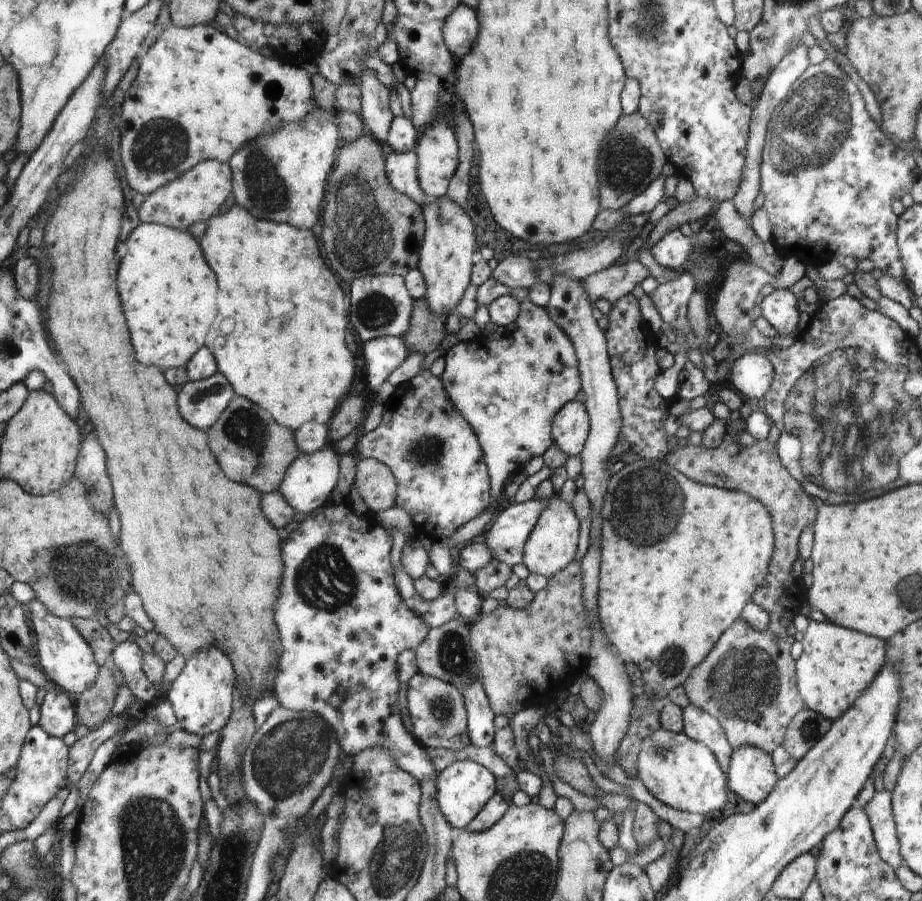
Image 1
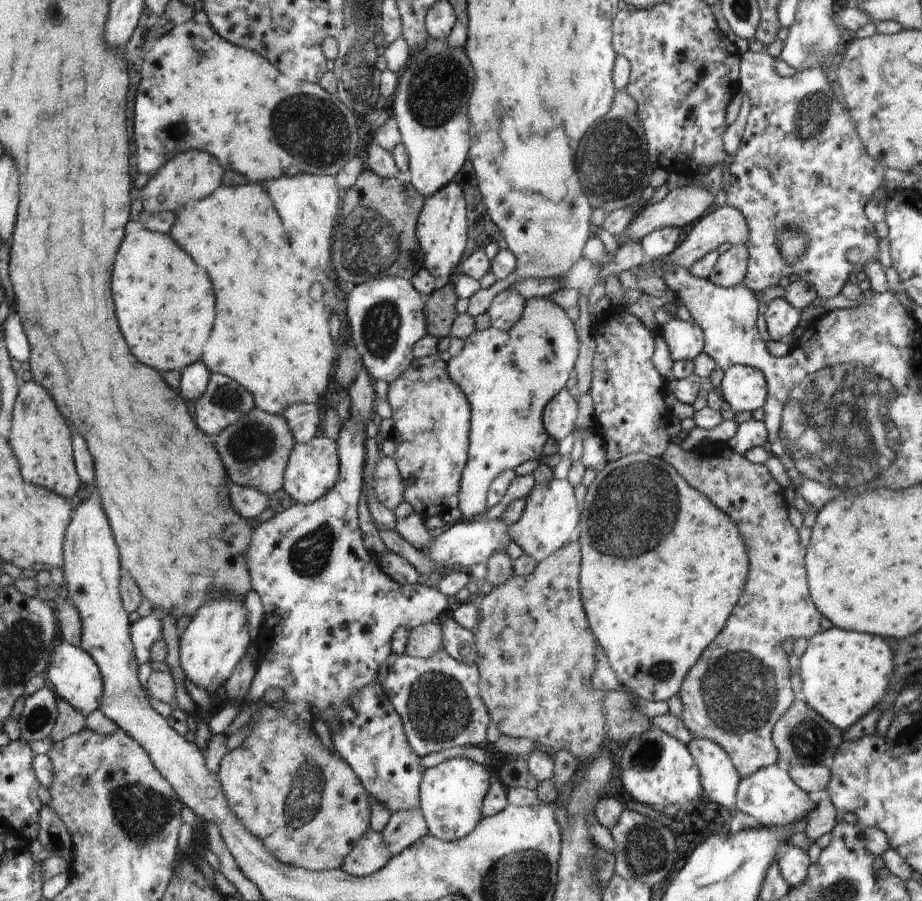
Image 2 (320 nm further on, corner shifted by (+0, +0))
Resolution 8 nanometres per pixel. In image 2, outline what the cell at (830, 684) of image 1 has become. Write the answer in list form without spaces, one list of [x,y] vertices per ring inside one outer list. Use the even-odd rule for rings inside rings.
[[[838,627],[807,636],[807,639],[806,651],[800,658],[801,697],[844,732],[882,704],[891,690],[895,661],[892,650],[881,636]]]

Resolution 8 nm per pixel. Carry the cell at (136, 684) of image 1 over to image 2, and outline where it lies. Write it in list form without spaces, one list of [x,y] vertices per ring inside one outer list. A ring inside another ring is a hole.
[[[154,613],[131,624],[131,640],[135,644],[135,655],[139,663],[150,662],[151,648],[163,638],[162,621]]]

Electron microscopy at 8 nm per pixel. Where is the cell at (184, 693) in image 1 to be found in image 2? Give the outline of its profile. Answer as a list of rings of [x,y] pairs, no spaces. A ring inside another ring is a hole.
[[[224,592],[220,600],[204,604],[194,614],[179,641],[180,662],[186,680],[191,680],[197,687],[213,694],[220,686],[226,685],[236,666],[244,658],[246,648],[250,646],[248,610],[244,603],[234,594]]]

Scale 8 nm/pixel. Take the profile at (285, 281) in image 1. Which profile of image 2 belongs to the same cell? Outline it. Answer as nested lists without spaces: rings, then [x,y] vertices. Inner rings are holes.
[[[240,184],[224,186],[216,196],[208,196],[208,200],[194,199],[184,212],[176,214],[170,236],[176,236],[176,240],[192,252],[192,260],[208,268],[212,280],[216,280],[216,332],[212,332],[212,340],[208,340],[208,348],[204,348],[202,362],[212,373],[239,381],[255,396],[255,406],[264,412],[280,415],[296,403],[316,405],[328,388],[336,360],[330,338],[330,314],[336,308],[336,292],[324,272],[306,270],[292,252],[268,192],[258,184]],[[314,282],[322,282],[320,302],[310,296]]]

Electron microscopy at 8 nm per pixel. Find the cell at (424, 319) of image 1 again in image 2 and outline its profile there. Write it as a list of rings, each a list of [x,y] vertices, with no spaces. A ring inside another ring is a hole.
[[[446,282],[444,286],[432,291],[426,301],[427,334],[438,340],[451,334],[453,320],[457,317],[455,284]]]

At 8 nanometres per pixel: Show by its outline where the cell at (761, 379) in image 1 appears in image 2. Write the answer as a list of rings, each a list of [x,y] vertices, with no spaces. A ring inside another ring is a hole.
[[[732,365],[724,371],[720,385],[726,406],[737,412],[754,412],[767,402],[767,379],[760,369]]]

